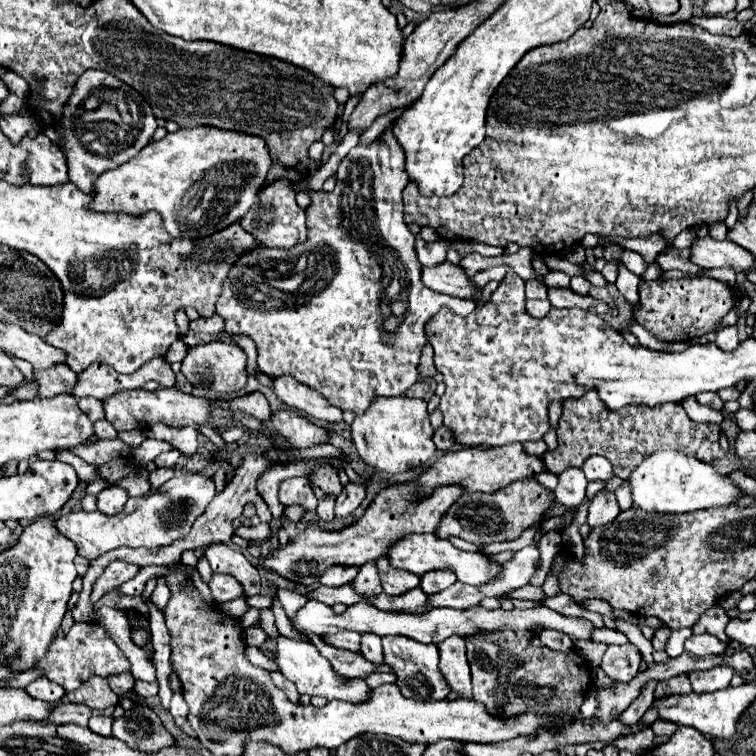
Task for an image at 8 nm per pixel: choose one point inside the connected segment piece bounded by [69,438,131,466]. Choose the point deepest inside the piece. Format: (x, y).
(102, 451)

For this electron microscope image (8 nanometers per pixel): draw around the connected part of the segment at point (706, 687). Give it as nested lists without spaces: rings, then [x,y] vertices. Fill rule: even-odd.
[[[727,664],[721,666],[713,666],[709,670],[697,670],[697,672],[689,672],[691,678],[691,686],[693,692],[715,692],[721,688],[727,688],[731,678],[733,678],[735,670]]]

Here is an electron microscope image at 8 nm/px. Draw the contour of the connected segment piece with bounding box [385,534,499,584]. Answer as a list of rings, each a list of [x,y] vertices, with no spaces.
[[[435,534],[403,536],[395,544],[391,544],[391,548],[387,550],[385,556],[387,556],[387,560],[389,560],[389,564],[393,568],[407,570],[407,572],[413,572],[413,574],[419,574],[419,576],[423,576],[425,572],[431,572],[431,570],[445,570],[445,568],[449,568],[465,584],[485,584],[485,580],[489,580],[489,576],[493,576],[493,572],[497,572],[497,568],[499,568],[499,564],[491,562],[485,554],[457,550],[449,540],[441,540]]]

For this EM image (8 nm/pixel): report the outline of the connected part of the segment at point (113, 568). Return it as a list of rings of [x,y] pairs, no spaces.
[[[115,560],[115,562],[109,562],[105,572],[97,578],[95,586],[93,586],[93,592],[91,592],[91,602],[99,602],[103,598],[103,594],[107,594],[109,590],[113,590],[115,586],[121,586],[123,582],[131,580],[135,574],[137,574],[137,566],[131,566],[127,562],[121,562],[121,560]]]

